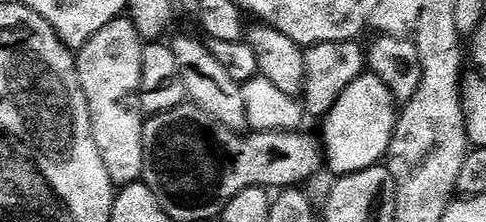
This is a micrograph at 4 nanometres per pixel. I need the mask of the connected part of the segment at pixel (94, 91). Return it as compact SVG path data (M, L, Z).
M120 16L94 34L77 51L75 59L79 86L89 108L93 140L97 140L97 152L101 152L109 180L119 188L134 186L143 177L141 136L145 115L139 109L139 85L144 45L144 39L135 31L130 18Z

